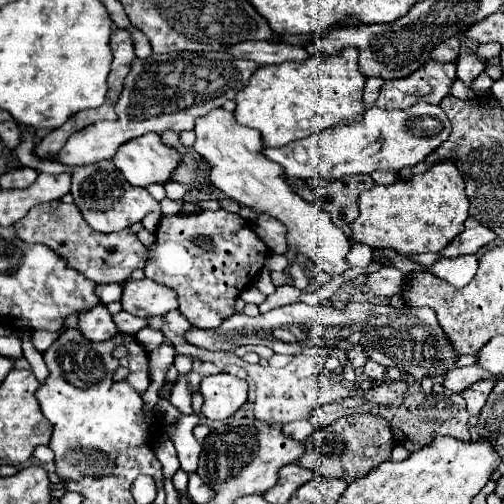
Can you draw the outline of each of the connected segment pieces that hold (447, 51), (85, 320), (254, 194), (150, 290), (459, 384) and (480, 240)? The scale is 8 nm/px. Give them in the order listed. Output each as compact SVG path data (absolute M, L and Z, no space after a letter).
M449 38L445 42L441 42L433 52L431 52L431 58L435 62L455 62L459 58L459 52L461 52L461 46L459 46L459 38Z
M103 304L95 306L95 310L89 310L87 314L81 314L77 322L77 330L91 342L105 342L121 334L113 324L109 310Z
M219 108L207 114L207 118L199 118L199 122L195 122L195 134L197 140L193 148L211 164L213 186L225 192L231 200L243 206L251 206L253 210L269 214L281 224L285 224L287 246L293 248L297 254L303 254L309 260L313 260L323 272L339 276L351 268L345 258L351 250L347 234L331 222L329 214L323 208L309 204L289 188L289 184L283 178L283 166L263 156L263 140L259 130L241 126L239 122L235 122L233 112Z
M149 278L129 280L123 284L121 304L125 312L139 318L165 316L177 308L177 294L175 290Z
M473 364L473 366L463 366L463 368L455 368L451 370L445 380L443 380L443 386L451 392L463 392L467 390L467 386L471 386L475 380L481 380L481 378L489 378L489 380L497 380L495 374L483 370L481 366Z
M473 218L465 220L465 230L447 246L447 250L441 250L441 256L445 258L457 258L465 254L477 254L483 246L497 240L497 234L489 230L487 226L475 222Z

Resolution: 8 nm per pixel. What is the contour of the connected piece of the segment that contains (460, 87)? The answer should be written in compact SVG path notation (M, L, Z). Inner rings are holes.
M455 80L455 82L453 82L453 86L451 86L451 94L455 94L459 100L467 100L467 98L473 98L473 96L475 96L475 94L473 94L473 90L471 90L469 86L461 84L459 80Z

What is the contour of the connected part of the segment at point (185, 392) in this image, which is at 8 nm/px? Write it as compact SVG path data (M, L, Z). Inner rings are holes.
M188 374L179 376L179 382L175 384L170 399L171 404L184 415L193 413L191 406L191 392L187 386L187 378Z

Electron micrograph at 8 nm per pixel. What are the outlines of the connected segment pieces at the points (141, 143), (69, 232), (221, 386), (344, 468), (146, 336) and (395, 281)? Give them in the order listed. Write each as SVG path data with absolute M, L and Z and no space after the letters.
M145 134L145 136L133 138L131 142L125 142L115 154L115 158L111 160L115 160L115 166L123 172L127 182L139 188L147 188L151 184L171 182L175 168L181 164L181 154L173 146L167 146L159 134Z
M61 200L33 206L27 216L21 218L19 224L15 224L15 230L23 242L45 244L55 250L67 260L69 266L83 270L83 274L87 274L87 278L91 278L95 284L125 282L133 270L145 268L145 262L149 260L149 250L139 242L135 232L131 232L129 228L111 234L95 232L91 230L91 226L87 226L77 204L65 204Z
M215 374L215 376L207 376L201 380L201 394L205 398L203 402L203 414L209 420L225 420L229 416L233 416L245 402L247 402L247 382L239 380L237 376L231 374Z
M373 414L345 416L335 420L331 426L315 430L307 438L305 452L299 458L299 464L315 472L315 476L343 478L345 482L353 482L355 478L365 476L369 470L373 470L381 462L389 460L393 444L395 440L393 440L389 422L385 418L373 416Z
M149 326L141 328L141 330L135 334L135 338L139 340L139 344L141 344L147 352L151 352L151 350L155 350L157 346L163 344L163 332L161 332L161 330L153 330L153 328L149 328Z
M381 268L373 274L369 274L369 290L373 290L379 296L387 296L391 298L393 294L399 294L405 286L407 278L401 270L397 268Z

